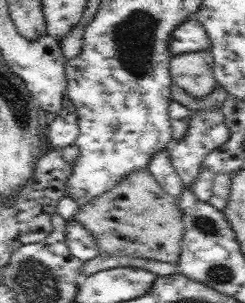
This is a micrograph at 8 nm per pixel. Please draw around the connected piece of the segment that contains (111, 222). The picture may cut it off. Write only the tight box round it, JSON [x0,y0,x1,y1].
[73,168,184,262]

